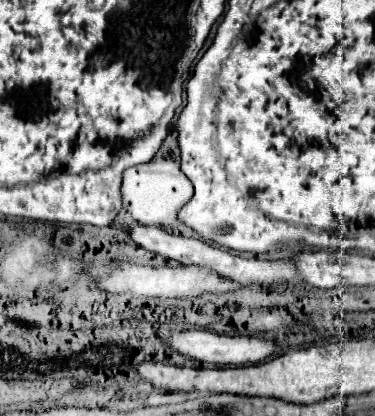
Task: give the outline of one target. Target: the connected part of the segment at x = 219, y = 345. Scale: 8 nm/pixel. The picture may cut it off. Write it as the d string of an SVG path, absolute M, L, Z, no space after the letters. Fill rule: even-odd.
M186 330L186 332L172 332L166 340L166 346L170 350L176 350L188 358L194 358L198 362L206 364L234 364L234 366L246 366L246 364L258 364L266 356L274 352L274 344L260 338L242 338L242 336L226 336L216 334L208 330Z

